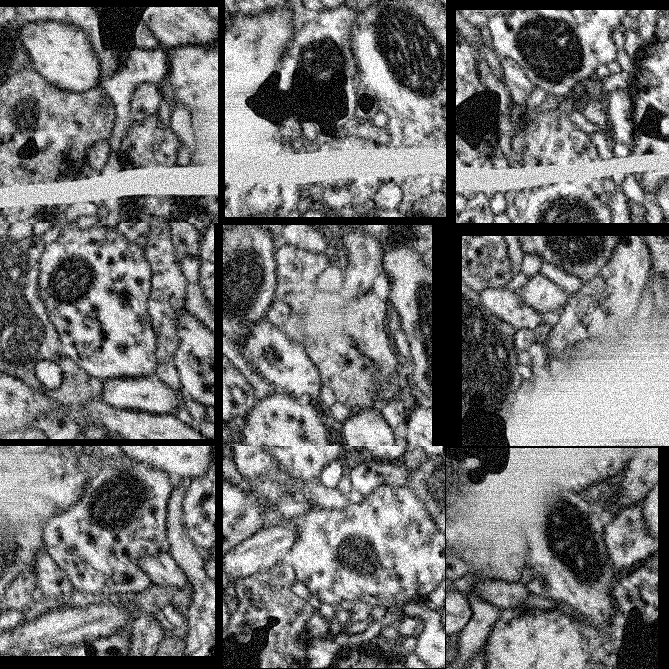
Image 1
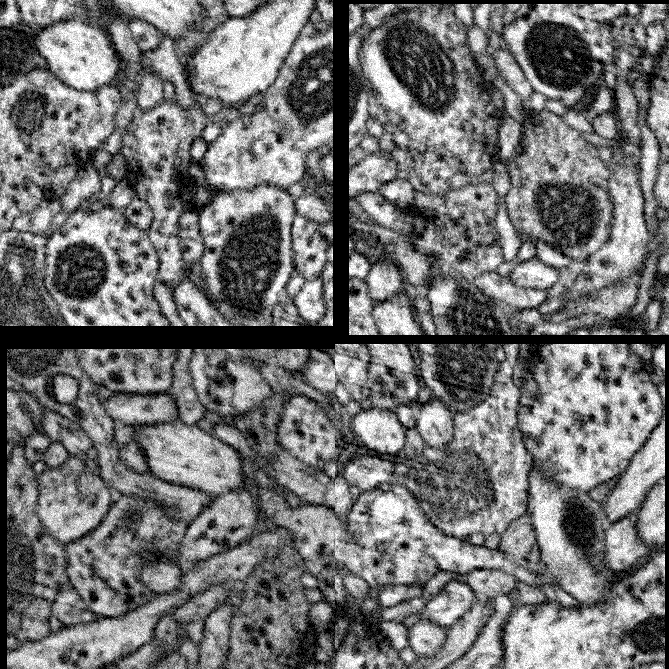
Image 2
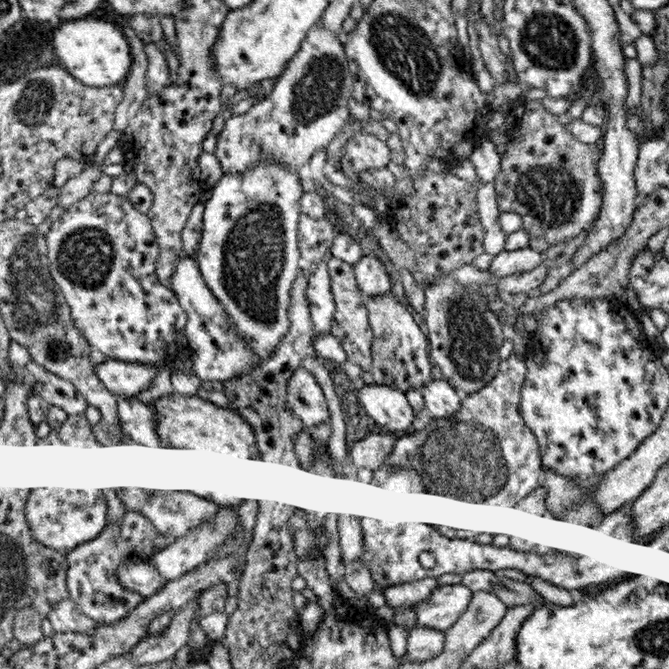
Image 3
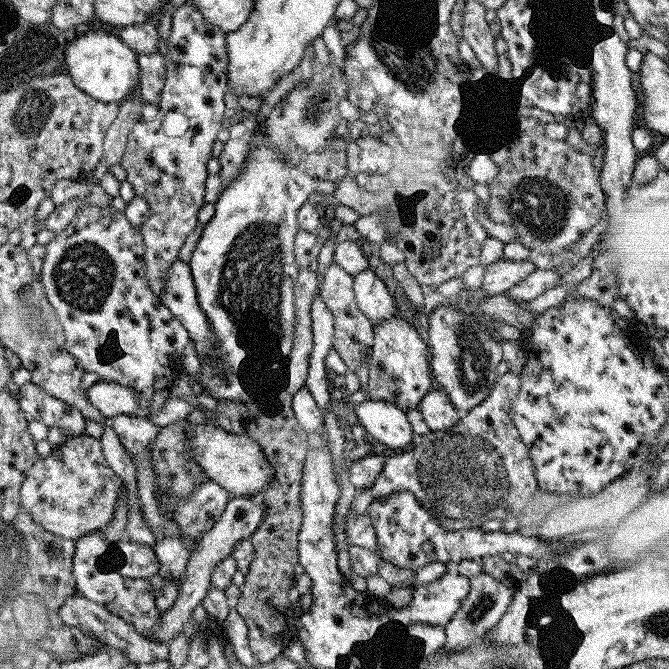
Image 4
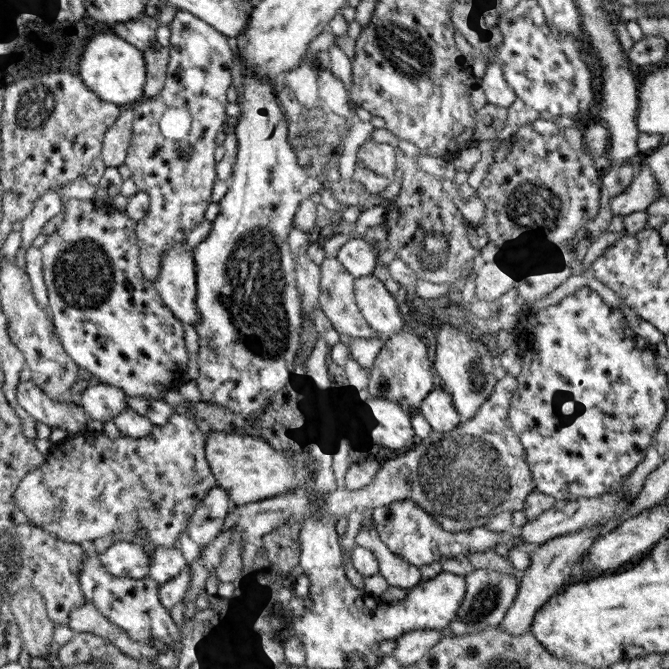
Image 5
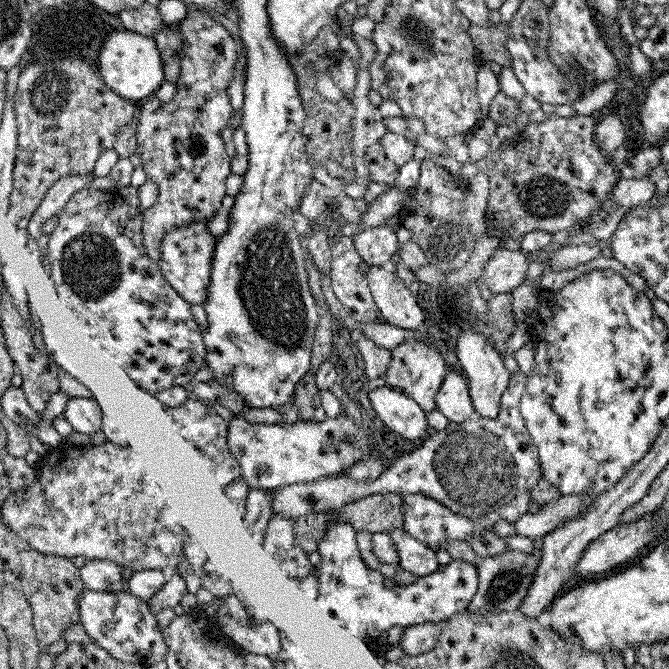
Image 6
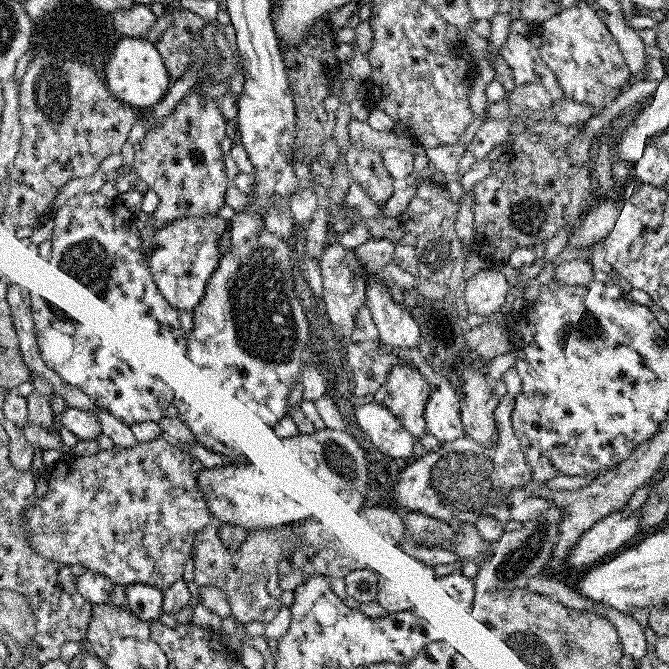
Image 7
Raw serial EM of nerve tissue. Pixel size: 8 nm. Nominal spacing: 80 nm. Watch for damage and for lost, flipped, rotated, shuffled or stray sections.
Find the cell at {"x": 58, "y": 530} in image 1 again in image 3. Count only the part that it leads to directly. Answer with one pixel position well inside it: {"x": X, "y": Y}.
{"x": 94, "y": 586}

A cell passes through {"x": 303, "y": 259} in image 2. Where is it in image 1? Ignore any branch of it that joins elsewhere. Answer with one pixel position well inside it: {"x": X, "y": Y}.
{"x": 297, "y": 272}

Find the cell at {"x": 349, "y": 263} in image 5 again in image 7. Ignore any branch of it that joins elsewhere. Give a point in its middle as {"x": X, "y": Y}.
{"x": 378, "y": 252}

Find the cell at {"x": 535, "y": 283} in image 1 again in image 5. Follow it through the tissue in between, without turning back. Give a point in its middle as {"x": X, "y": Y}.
{"x": 494, "y": 279}

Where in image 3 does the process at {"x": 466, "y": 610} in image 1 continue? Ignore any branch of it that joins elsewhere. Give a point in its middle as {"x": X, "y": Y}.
{"x": 447, "y": 606}

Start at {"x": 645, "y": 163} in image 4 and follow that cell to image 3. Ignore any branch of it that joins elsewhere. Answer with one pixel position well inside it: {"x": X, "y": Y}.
{"x": 659, "y": 167}

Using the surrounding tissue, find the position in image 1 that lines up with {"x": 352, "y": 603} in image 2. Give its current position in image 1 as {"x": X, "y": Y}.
{"x": 357, "y": 617}

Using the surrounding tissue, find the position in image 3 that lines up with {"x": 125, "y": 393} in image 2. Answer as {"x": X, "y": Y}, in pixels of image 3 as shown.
{"x": 122, "y": 358}

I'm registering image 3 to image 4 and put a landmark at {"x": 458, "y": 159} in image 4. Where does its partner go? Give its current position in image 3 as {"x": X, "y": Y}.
{"x": 459, "y": 154}

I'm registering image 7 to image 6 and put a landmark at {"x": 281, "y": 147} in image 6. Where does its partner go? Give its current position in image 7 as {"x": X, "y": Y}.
{"x": 276, "y": 157}

